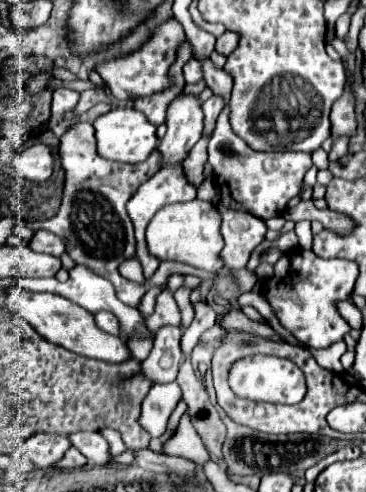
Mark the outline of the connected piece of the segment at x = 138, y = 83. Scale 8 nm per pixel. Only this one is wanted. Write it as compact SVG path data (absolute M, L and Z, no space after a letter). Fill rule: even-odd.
M171 16L165 22L157 24L151 30L151 36L135 52L131 52L127 56L121 56L121 58L97 62L95 64L95 70L103 78L105 86L109 86L111 94L117 100L129 100L137 97L150 96L171 86L169 68L175 64L177 50L179 50L179 46L183 42L185 42L183 26L177 22L177 18Z

